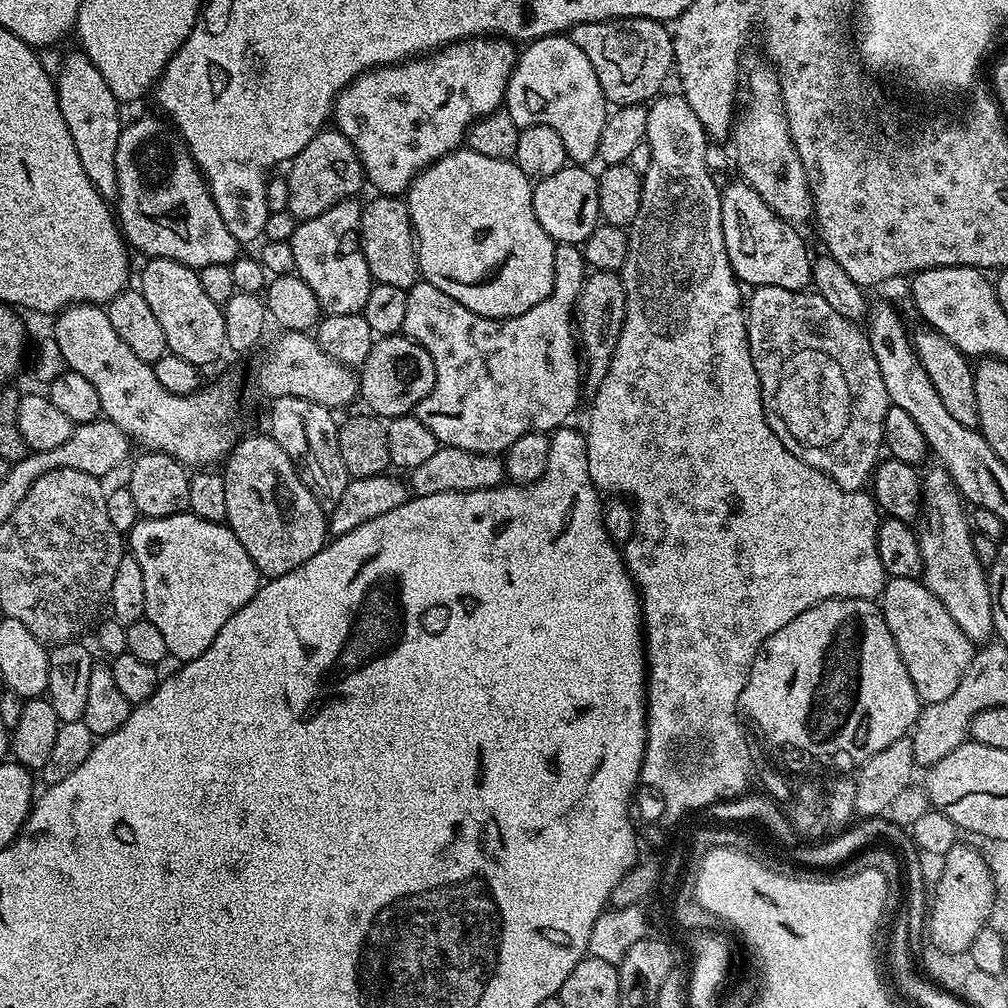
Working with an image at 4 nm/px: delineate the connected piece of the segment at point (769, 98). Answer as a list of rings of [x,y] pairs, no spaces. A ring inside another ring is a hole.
[[[768,64],[766,66],[754,66],[751,68],[749,74],[747,71],[746,79],[744,82],[744,91],[746,90],[746,98],[742,100],[742,107],[733,123],[733,131],[730,136],[731,143],[734,142],[734,148],[732,147],[732,156],[734,159],[734,166],[738,168],[739,177],[744,180],[744,182],[751,186],[752,189],[757,190],[759,196],[762,198],[764,202],[775,213],[783,218],[784,221],[788,222],[793,226],[801,226],[800,224],[804,224],[808,221],[808,223],[813,219],[814,213],[812,211],[812,194],[809,190],[809,180],[808,180],[808,172],[805,170],[805,167],[802,166],[802,160],[798,156],[797,148],[793,144],[792,135],[789,132],[789,124],[788,119],[785,116],[785,108],[784,108],[784,100],[781,98],[781,84],[779,73]]]

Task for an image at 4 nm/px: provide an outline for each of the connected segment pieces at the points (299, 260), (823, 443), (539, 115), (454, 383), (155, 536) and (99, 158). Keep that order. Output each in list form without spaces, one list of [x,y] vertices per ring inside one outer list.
[[[355,199],[338,202],[338,206],[330,206],[326,214],[318,214],[318,218],[301,220],[296,225],[291,238],[294,250],[295,275],[301,276],[314,290],[314,298],[318,298],[320,311],[324,316],[334,314],[361,314],[366,306],[366,298],[374,283],[370,270],[366,266],[364,249],[360,247],[360,209],[361,205]]]
[[[762,286],[753,287],[751,292],[752,297],[746,300],[748,349],[754,370],[758,370],[762,406],[770,430],[778,434],[778,442],[794,458],[825,472],[842,490],[861,491],[881,459],[884,423],[890,407],[867,331],[857,321],[842,318],[815,290],[795,292],[782,290],[782,286]]]
[[[557,34],[540,36],[523,45],[508,83],[506,110],[520,129],[530,126],[550,126],[550,130],[554,130],[558,138],[562,138],[562,146],[566,146],[569,161],[576,166],[588,166],[596,160],[598,138],[602,138],[602,126],[608,117],[610,104],[604,98],[598,74],[594,74],[594,66],[590,66],[590,58],[586,58],[586,54],[582,54],[582,50],[574,46],[571,35]]]
[[[557,243],[554,254],[552,292],[545,300],[538,302],[538,306],[530,306],[530,310],[526,310],[526,314],[518,314],[501,320],[486,318],[482,314],[474,314],[474,310],[466,310],[466,306],[462,306],[462,302],[454,302],[454,298],[450,298],[450,294],[442,294],[442,290],[438,290],[438,286],[427,282],[418,282],[412,288],[407,289],[406,322],[404,323],[403,335],[409,336],[410,339],[418,342],[428,351],[430,358],[434,358],[434,370],[436,371],[434,390],[430,390],[430,394],[426,394],[426,398],[422,398],[422,402],[418,402],[414,415],[430,429],[430,434],[434,434],[434,438],[440,441],[441,445],[474,452],[503,454],[508,451],[511,444],[518,442],[518,438],[522,438],[522,434],[530,434],[531,432],[548,434],[569,423],[568,415],[575,410],[576,403],[579,402],[580,396],[582,397],[582,356],[578,351],[578,341],[574,331],[574,313],[576,299],[580,293],[580,286],[584,283],[585,275],[586,265],[582,259],[581,249],[574,244]]]
[[[179,512],[166,518],[153,520],[141,518],[126,536],[127,551],[142,566],[142,578],[146,585],[145,617],[158,626],[166,641],[168,655],[176,662],[187,662],[198,658],[218,638],[218,630],[254,598],[262,577],[254,566],[246,546],[229,530],[227,523],[215,524],[193,516],[191,512]]]
[[[75,50],[64,60],[60,68],[60,76],[55,77],[56,97],[62,110],[62,118],[66,118],[66,126],[70,126],[70,138],[74,138],[74,146],[78,149],[78,158],[82,161],[82,170],[86,170],[86,178],[94,182],[98,194],[112,202],[116,197],[115,150],[122,129],[120,122],[121,101],[106,86],[106,78],[98,74],[98,70],[85,56],[83,51]]]

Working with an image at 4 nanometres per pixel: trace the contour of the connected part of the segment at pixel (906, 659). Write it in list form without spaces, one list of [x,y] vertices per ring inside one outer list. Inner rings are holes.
[[[889,579],[884,585],[884,591],[878,603],[886,618],[886,626],[894,638],[894,646],[898,646],[898,654],[902,654],[902,666],[906,666],[906,674],[910,674],[910,682],[914,682],[914,690],[919,694],[921,701],[924,704],[946,702],[946,698],[950,698],[950,694],[958,690],[958,682],[962,682],[962,674],[966,674],[970,666],[974,641],[966,638],[966,634],[962,634],[958,622],[950,618],[946,606],[938,602],[938,598],[926,587],[923,579]]]

